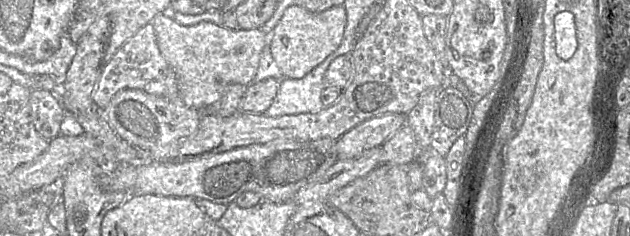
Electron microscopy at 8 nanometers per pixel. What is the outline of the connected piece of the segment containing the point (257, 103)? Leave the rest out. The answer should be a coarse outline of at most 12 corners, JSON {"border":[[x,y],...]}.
{"border":[[280,81],[248,85],[238,111],[264,114]]}

